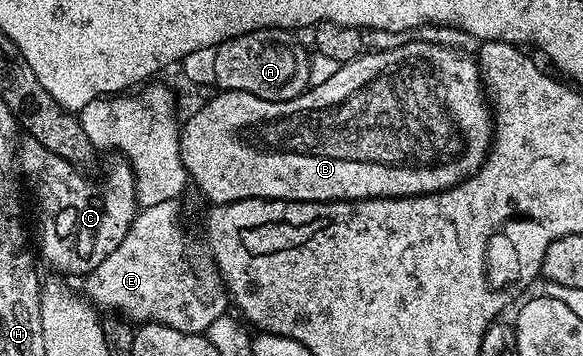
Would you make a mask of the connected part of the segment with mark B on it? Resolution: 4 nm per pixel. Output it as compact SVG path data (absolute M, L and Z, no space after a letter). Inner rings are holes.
M401 41L388 51L373 49L368 53L362 53L350 63L340 64L330 79L325 79L322 83L314 82L303 94L291 101L271 101L242 91L218 90L217 95L210 97L209 107L199 108L186 123L185 121L183 123L184 164L191 173L192 186L201 187L202 193L209 195L208 202L213 205L234 203L243 197L286 199L308 203L334 203L340 199L394 199L404 195L426 195L451 189L463 180L469 179L482 167L493 145L495 116L478 65L476 58L466 59L463 52L456 51L453 47L444 47L441 43Z

